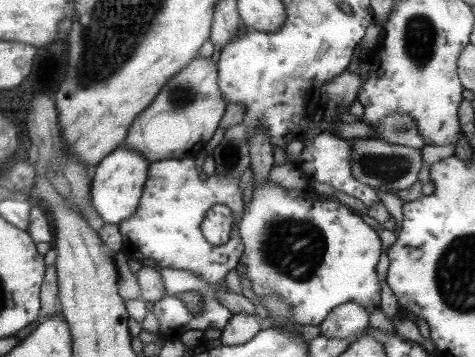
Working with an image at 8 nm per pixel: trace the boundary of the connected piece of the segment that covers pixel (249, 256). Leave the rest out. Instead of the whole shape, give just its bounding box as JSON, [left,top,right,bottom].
[204,181,383,326]

